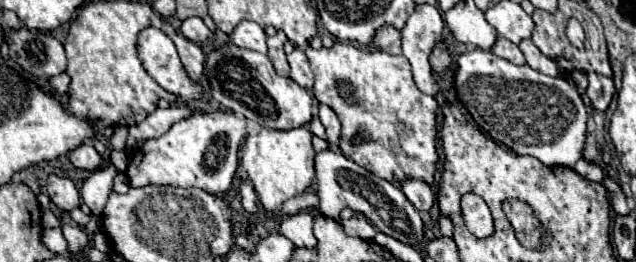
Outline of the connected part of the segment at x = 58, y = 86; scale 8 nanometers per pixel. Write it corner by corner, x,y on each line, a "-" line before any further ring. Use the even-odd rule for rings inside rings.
66,72
50,78
50,88
52,88
54,92
58,92
58,94
64,94
64,92
68,90
68,84
70,84
70,78
68,78

